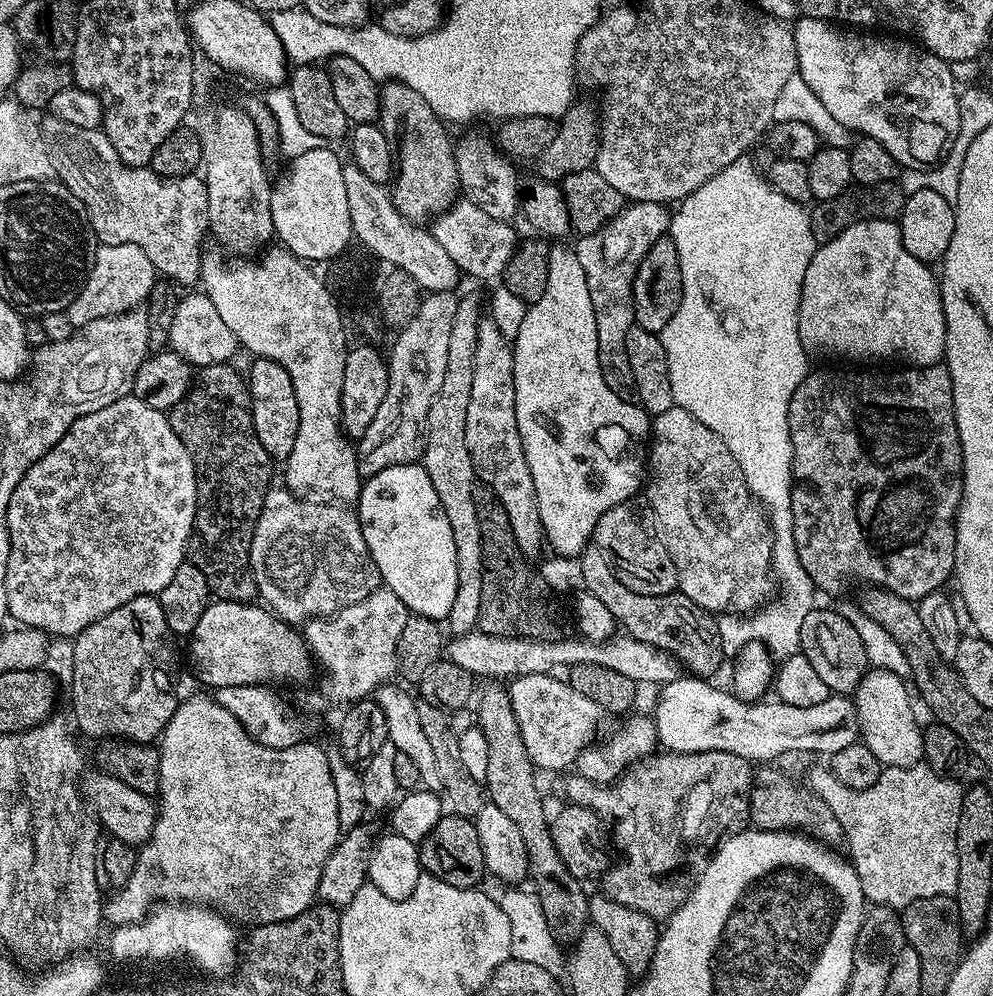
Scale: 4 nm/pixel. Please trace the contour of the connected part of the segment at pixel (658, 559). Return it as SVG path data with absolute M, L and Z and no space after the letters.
M635 499L622 502L618 506L610 506L602 518L598 518L598 526L592 532L595 547L608 555L608 561L619 573L620 581L630 590L647 596L661 596L677 591L676 567L662 546L662 538L656 529L656 515L647 503L636 504Z

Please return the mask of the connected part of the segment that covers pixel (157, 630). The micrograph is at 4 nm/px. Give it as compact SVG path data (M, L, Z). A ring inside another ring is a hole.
M139 596L130 598L126 606L118 606L118 610L110 610L98 622L86 626L71 641L72 644L72 716L76 719L76 724L88 736L95 738L119 738L121 740L133 740L136 744L152 744L159 741L164 732L164 728L170 722L172 715L178 705L176 698L176 644L174 634L170 626L166 626L166 614L162 614L162 606L156 596Z

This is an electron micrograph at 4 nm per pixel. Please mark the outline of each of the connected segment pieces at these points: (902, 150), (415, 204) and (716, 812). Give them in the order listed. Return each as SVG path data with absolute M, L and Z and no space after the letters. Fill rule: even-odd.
M801 15L792 28L792 37L796 43L799 76L804 79L806 86L810 86L810 90L814 90L814 94L818 94L818 98L822 98L822 106L826 106L826 110L830 110L830 114L838 118L842 126L854 134L882 142L896 163L908 170L927 169L951 149L960 132L960 98L958 82L949 61L938 58L919 43L904 38L849 30L837 26L833 21L819 20L813 16Z
M388 80L380 88L378 123L394 149L394 183L390 188L393 206L413 222L447 211L457 201L461 187L454 140L444 129L445 121L418 90L410 90L400 80Z
M710 750L663 755L649 768L640 768L633 776L625 775L619 782L607 786L590 782L579 774L572 774L564 784L564 792L571 803L593 808L610 822L610 840L616 843L621 860L607 869L603 891L610 899L642 911L657 922L667 921L683 906L698 878L702 878L713 852L720 847L720 841L749 827L754 783L753 761L733 752Z

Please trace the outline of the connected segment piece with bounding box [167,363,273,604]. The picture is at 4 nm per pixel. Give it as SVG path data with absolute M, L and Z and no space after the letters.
M231 363L227 364L206 364L203 365L195 373L192 381L192 387L185 391L180 401L171 408L167 413L170 426L174 430L174 434L178 434L178 438L182 438L182 446L186 446L186 450L190 454L190 458L194 462L194 470L196 471L196 522L194 525L194 540L204 547L204 560L202 559L202 567L206 578L208 579L208 591L216 600L232 600L235 603L250 604L257 599L256 583L252 577L252 567L248 565L250 558L250 542L252 541L252 531L256 529L256 523L260 517L260 511L264 505L264 496L270 491L272 480L272 468L270 457L266 454L266 450L258 442L256 433L252 431L252 406L248 395L248 386L245 379L232 369Z

